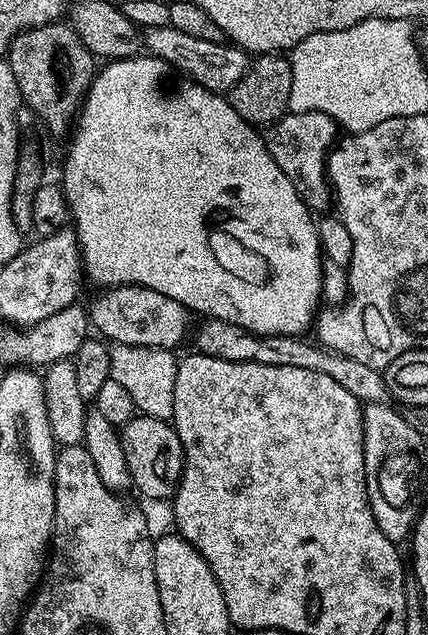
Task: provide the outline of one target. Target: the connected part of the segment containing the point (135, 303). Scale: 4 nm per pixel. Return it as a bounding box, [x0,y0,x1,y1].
[90,284,190,350]

